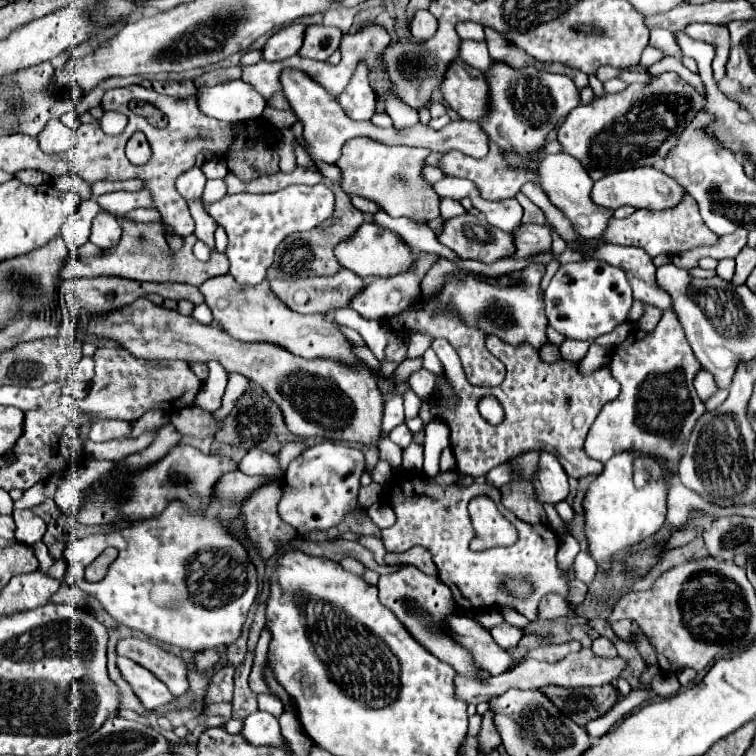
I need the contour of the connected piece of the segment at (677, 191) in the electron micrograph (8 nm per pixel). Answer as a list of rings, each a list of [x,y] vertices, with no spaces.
[[[653,166],[630,167],[626,171],[610,173],[608,177],[602,177],[592,187],[592,201],[602,207],[618,209],[622,205],[632,205],[636,209],[666,209],[680,201],[684,195],[684,189],[665,173]]]

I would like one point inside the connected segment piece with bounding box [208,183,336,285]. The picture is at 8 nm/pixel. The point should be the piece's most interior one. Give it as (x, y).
(255, 224)

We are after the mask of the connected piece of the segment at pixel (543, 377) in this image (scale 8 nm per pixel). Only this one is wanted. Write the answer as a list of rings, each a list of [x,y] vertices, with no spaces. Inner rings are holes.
[[[486,337],[486,347],[506,367],[506,379],[498,387],[470,385],[454,347],[444,339],[436,339],[432,343],[432,349],[444,365],[444,375],[458,395],[458,407],[454,411],[442,409],[438,401],[432,402],[434,417],[448,423],[450,427],[450,447],[458,463],[458,471],[464,475],[482,477],[496,465],[502,465],[516,455],[526,451],[542,451],[552,453],[564,471],[574,479],[600,475],[604,465],[584,453],[584,439],[602,407],[620,393],[620,385],[614,377],[608,375],[608,367],[582,377],[574,363],[542,363],[538,351],[530,345],[512,347],[498,337]],[[486,395],[496,397],[504,409],[504,421],[498,425],[490,425],[478,411],[478,403]]]

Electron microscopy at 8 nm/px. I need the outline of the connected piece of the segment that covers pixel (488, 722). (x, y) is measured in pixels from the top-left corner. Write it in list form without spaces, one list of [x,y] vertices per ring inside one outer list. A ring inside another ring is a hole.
[[[484,713],[482,715],[482,725],[480,725],[480,733],[476,735],[478,739],[478,749],[480,753],[492,753],[498,745],[500,745],[500,735],[496,735],[496,729],[492,725],[492,713]]]

